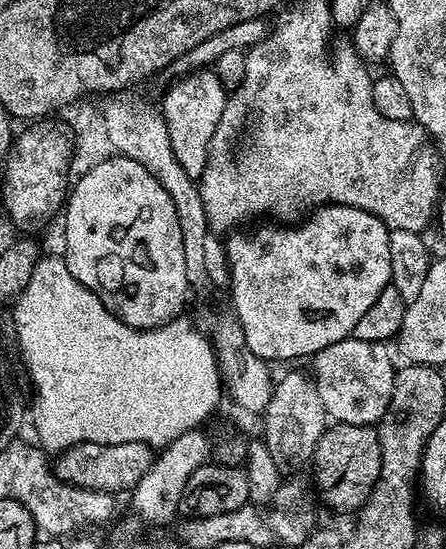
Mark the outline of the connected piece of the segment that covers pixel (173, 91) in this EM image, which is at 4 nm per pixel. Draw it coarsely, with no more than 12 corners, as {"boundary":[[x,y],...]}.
{"boundary":[[213,70],[176,79],[161,103],[177,162],[200,177],[228,89]]}

